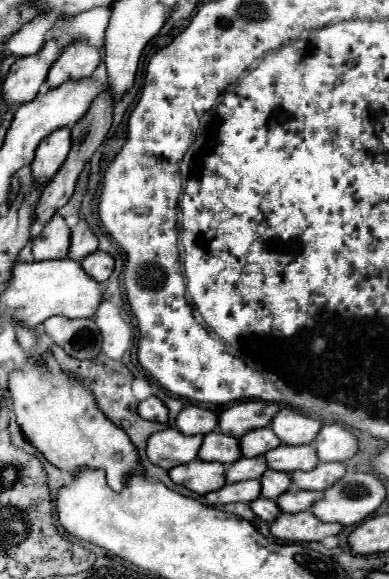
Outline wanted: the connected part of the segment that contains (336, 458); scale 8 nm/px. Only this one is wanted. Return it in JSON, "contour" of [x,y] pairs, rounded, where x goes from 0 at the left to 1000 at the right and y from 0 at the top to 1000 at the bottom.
{"contour":[[[833,732],[802,770],[823,798],[889,798],[920,777],[920,756],[874,732]]]}

